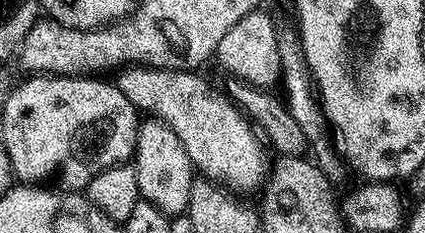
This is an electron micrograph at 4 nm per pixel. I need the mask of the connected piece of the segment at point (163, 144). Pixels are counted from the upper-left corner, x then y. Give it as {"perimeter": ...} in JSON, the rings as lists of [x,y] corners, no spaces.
{"perimeter":[[[154,116],[140,121],[133,165],[137,172],[139,196],[142,201],[153,204],[168,216],[187,213],[189,192],[195,183],[197,171],[191,165],[189,152],[185,152],[181,140],[177,140],[177,132],[173,132],[173,128],[169,128]]]}

